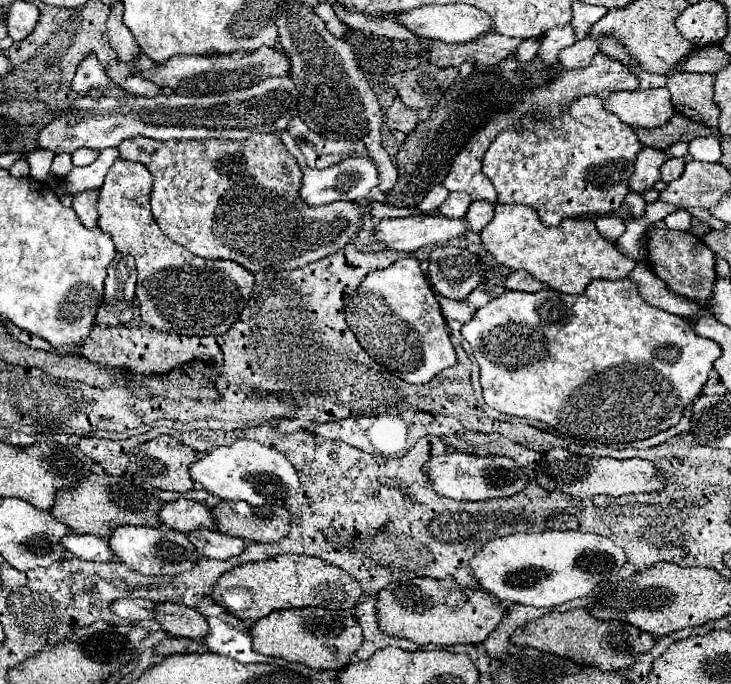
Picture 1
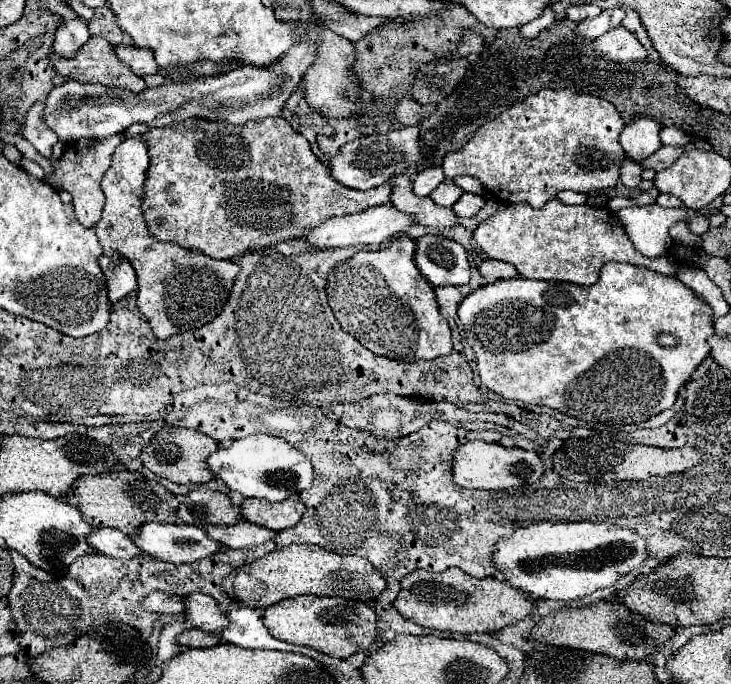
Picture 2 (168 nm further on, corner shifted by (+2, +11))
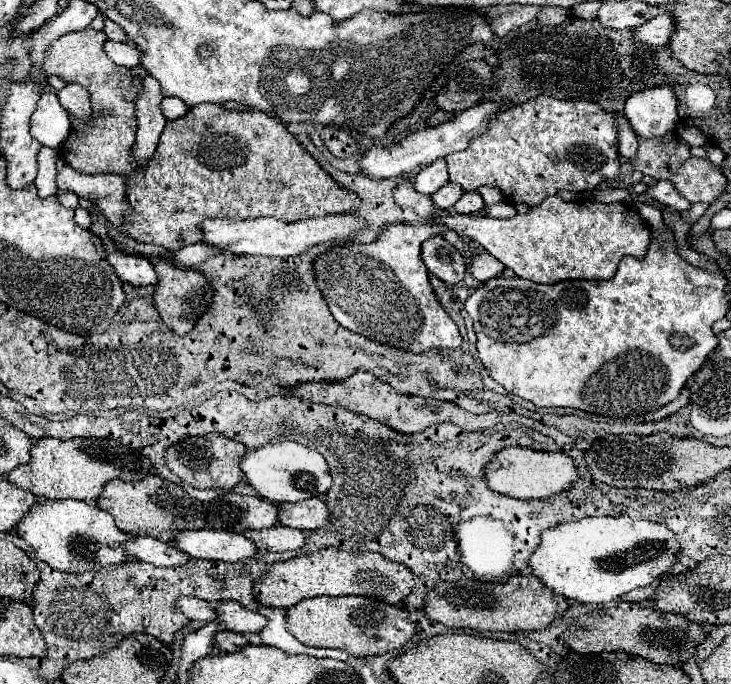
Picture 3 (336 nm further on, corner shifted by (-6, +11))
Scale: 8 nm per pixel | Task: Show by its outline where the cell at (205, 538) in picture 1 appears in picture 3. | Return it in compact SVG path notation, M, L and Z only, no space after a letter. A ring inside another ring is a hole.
M274 526L274 528L264 528L264 530L248 530L244 534L258 550L270 550L270 552L286 552L286 550L298 550L304 540L306 532L286 528L286 526Z

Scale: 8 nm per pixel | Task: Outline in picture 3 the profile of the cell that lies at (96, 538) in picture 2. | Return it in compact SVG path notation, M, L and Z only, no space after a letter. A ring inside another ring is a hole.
M134 536L126 544L126 554L140 562L148 562L154 566L178 566L188 562L190 558L170 542L160 542L150 536Z

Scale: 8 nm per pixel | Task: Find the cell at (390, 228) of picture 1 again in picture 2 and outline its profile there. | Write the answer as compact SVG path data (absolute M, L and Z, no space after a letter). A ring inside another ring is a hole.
M374 206L364 212L354 212L354 214L344 214L344 216L332 216L320 226L308 228L308 232L302 236L310 246L316 248L338 248L338 246L366 246L366 244L384 244L390 242L392 238L400 236L414 224L414 220L396 210L394 206Z

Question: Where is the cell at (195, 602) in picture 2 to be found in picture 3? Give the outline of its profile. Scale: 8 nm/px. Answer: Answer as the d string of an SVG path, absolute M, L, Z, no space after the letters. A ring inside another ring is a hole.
M220 600L214 606L216 606L216 620L226 624L226 630L248 634L258 632L266 626L264 616L240 606L236 600Z

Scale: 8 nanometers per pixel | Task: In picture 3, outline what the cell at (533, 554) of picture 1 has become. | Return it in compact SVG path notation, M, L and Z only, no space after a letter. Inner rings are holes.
M582 518L542 532L542 542L530 556L534 576L554 594L580 604L604 604L634 588L648 586L676 562L678 542L664 524L648 520Z

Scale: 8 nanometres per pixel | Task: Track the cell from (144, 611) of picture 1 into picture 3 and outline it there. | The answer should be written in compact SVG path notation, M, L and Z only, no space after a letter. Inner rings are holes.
M180 596L180 598L176 598L174 608L180 610L190 620L200 620L200 622L212 622L212 620L216 620L216 612L214 612L214 604L212 602Z

